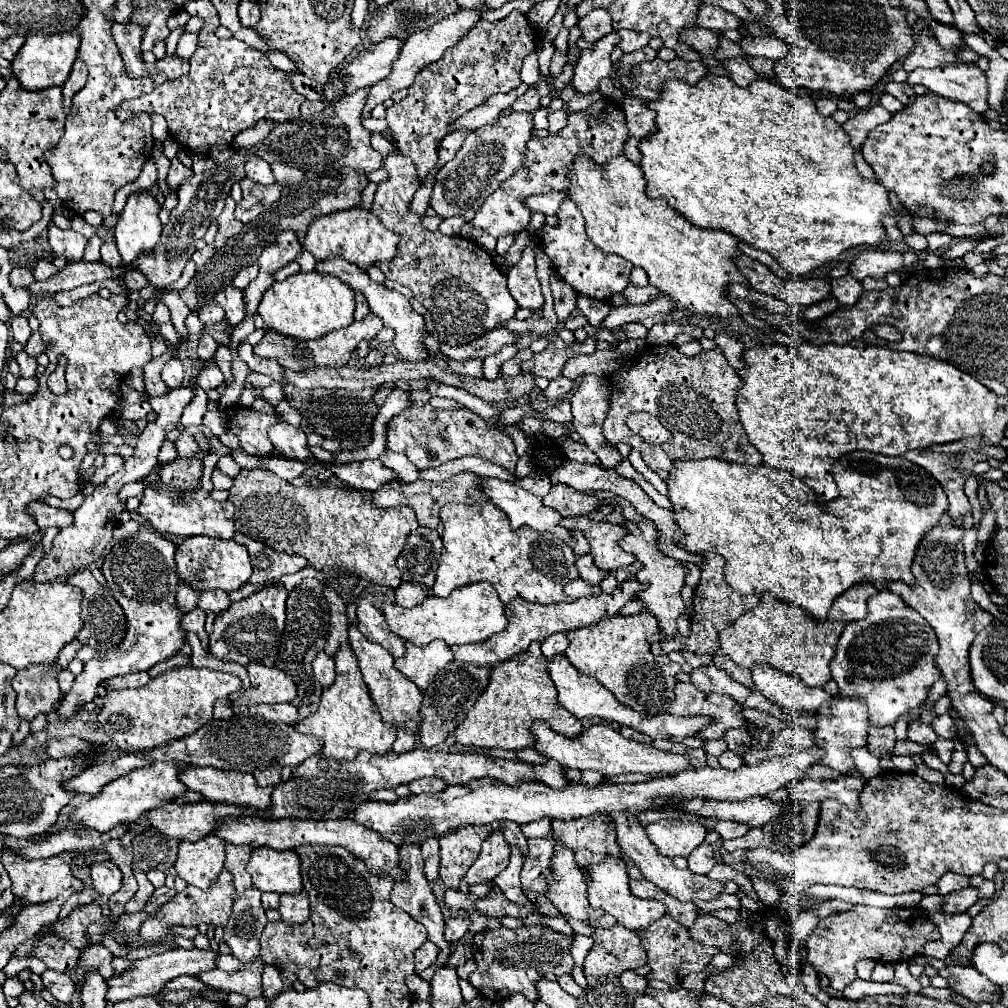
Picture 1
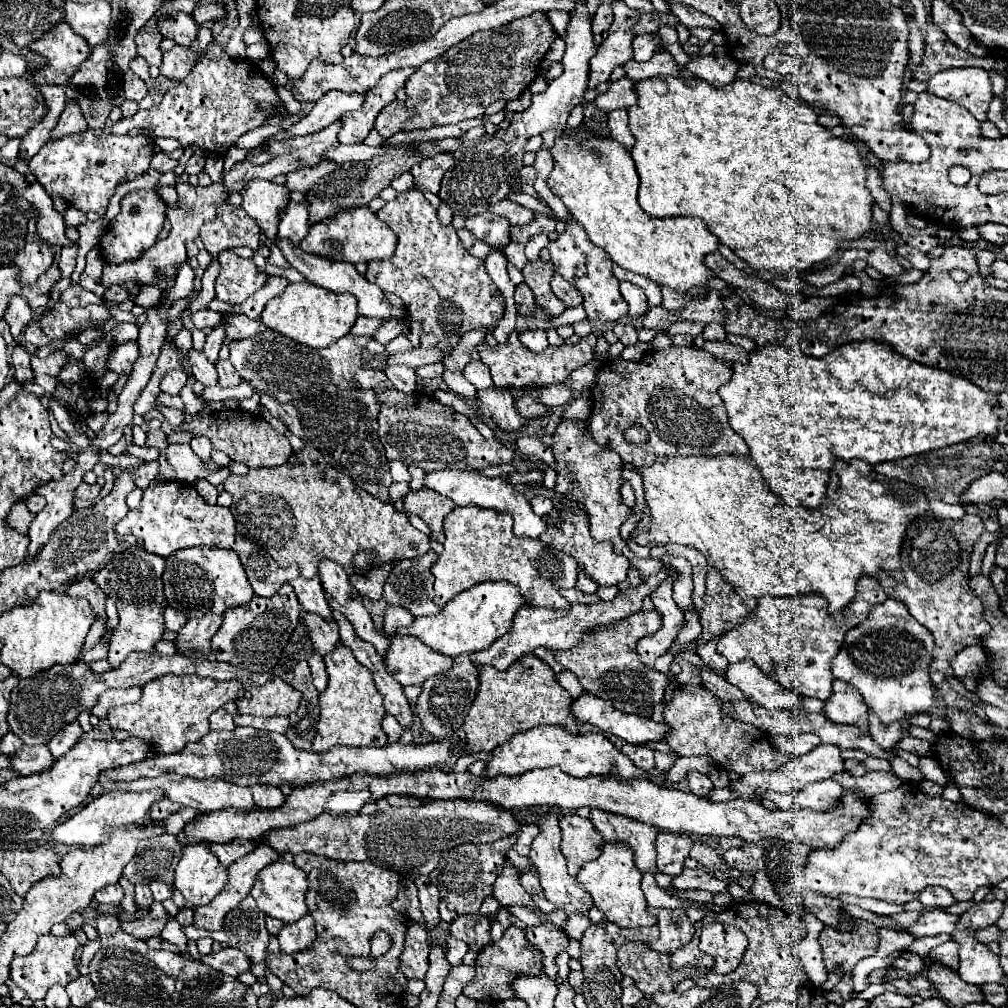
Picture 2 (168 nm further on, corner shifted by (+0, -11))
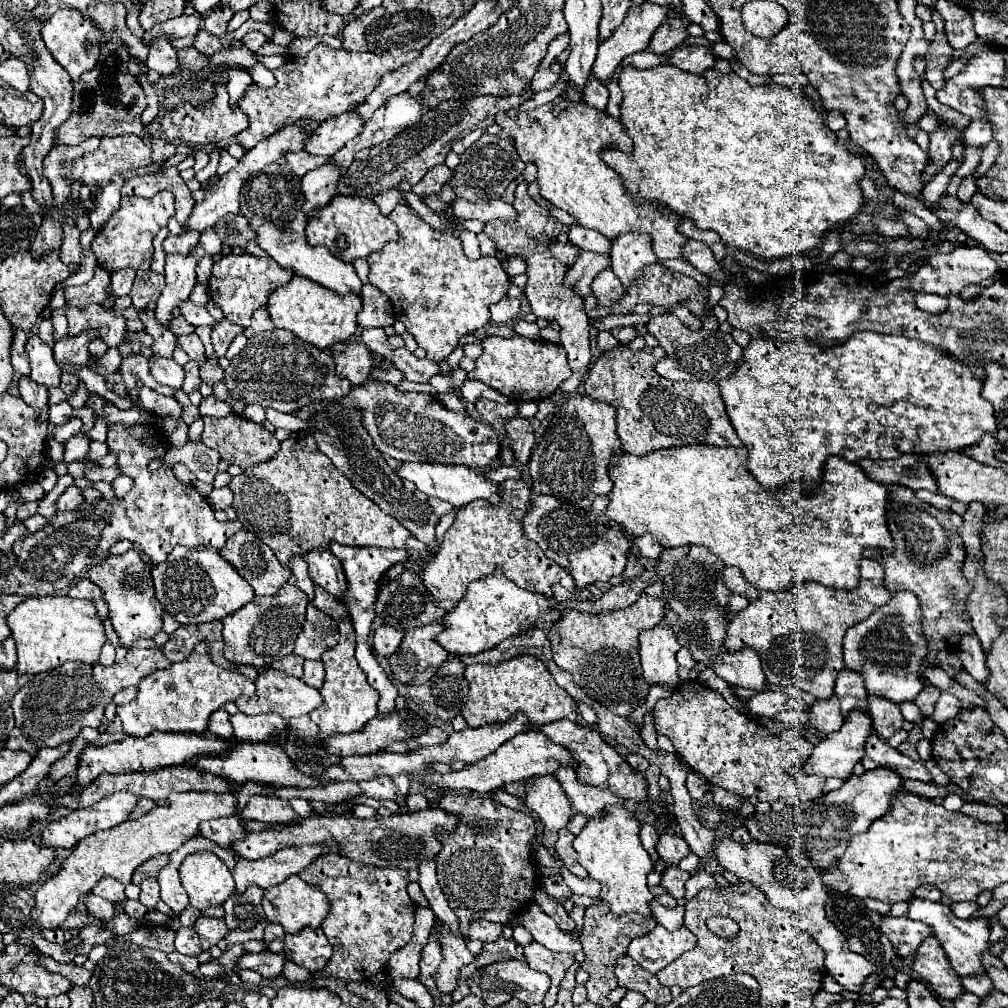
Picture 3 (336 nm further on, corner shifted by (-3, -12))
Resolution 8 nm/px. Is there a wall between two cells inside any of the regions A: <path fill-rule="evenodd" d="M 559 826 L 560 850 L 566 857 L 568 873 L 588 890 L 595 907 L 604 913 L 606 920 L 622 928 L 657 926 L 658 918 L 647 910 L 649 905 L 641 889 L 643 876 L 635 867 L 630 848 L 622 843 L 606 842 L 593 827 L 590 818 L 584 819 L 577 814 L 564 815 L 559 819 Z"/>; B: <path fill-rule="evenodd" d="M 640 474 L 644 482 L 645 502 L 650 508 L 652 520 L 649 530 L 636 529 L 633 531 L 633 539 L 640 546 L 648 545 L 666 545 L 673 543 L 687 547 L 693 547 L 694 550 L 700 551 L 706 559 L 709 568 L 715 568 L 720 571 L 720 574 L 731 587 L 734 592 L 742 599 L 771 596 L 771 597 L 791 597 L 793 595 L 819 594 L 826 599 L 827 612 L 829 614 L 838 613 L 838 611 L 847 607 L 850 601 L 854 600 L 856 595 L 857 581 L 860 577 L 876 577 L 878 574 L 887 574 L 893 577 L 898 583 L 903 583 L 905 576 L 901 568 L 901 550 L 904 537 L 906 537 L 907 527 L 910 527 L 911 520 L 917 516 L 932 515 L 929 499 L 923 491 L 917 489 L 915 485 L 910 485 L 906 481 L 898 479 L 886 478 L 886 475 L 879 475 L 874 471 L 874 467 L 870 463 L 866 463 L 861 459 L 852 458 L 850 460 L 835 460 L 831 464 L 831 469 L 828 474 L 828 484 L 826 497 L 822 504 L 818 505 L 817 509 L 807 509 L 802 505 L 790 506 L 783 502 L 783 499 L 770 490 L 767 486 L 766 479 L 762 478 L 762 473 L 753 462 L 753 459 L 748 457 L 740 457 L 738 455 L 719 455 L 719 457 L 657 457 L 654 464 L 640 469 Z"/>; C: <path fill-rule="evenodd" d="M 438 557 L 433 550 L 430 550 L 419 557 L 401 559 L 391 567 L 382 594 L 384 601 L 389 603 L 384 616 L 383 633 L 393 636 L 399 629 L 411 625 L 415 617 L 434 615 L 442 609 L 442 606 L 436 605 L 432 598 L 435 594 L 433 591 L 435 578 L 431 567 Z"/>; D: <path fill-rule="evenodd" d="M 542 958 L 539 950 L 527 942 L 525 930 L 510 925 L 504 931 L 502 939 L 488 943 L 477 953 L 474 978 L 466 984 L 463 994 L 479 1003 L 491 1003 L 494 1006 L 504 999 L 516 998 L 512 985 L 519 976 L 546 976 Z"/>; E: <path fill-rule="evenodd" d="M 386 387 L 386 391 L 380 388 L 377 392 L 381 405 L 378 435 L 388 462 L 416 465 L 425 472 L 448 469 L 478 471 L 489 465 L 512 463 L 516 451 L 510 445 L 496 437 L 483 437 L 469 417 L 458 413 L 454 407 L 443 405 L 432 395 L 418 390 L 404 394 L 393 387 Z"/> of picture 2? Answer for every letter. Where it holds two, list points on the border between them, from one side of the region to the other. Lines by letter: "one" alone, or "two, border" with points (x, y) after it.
A: two, border (606, 842), (601, 847), (601, 853), (589, 860), (575, 876)
B: one
C: two, border (389, 604), (401, 605), (415, 616)
D: one
E: one

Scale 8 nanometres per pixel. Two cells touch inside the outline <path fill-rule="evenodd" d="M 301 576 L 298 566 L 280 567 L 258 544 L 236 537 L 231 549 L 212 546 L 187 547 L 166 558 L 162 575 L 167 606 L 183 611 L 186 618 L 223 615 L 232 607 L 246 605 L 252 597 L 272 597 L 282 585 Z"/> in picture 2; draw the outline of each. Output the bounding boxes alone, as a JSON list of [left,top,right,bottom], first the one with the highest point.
[[232,537,301,597],[162,546,254,618]]

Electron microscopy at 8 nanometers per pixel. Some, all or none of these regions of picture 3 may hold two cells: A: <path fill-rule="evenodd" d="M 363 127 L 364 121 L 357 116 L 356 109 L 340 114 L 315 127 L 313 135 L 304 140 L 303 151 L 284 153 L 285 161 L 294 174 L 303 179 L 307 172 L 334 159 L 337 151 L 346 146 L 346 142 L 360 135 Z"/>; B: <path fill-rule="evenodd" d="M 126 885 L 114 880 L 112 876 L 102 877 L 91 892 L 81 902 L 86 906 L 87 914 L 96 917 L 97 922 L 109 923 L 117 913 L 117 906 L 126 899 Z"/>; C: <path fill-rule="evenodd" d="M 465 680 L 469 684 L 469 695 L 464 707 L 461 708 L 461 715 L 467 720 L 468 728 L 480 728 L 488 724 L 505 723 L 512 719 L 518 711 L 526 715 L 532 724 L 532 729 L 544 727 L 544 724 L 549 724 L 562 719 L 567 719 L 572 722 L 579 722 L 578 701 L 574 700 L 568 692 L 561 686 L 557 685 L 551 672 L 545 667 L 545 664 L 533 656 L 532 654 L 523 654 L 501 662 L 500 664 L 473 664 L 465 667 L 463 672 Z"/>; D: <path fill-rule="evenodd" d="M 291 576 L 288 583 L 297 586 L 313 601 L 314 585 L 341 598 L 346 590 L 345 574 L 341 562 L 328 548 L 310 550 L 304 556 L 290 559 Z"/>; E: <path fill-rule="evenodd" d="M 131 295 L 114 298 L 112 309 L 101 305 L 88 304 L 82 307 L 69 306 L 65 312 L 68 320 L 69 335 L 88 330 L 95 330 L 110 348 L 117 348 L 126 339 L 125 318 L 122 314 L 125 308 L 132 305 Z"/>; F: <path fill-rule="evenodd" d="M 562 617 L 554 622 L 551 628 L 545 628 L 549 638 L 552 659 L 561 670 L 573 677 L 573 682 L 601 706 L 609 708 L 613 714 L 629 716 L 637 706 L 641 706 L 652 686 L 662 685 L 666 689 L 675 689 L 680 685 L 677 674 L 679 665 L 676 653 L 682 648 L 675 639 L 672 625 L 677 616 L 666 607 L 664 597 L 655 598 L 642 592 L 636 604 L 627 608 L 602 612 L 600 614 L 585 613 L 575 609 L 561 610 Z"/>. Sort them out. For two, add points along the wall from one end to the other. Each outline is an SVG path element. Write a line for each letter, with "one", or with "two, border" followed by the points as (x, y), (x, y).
A: two, border (303, 150), (308, 153), (325, 155), (331, 158)
B: two, border (91, 893), (109, 899), (116, 904)
C: one
D: two, border (302, 556), (307, 565), (308, 575), (314, 584)
E: one
F: two, border (666, 608), (660, 622), (638, 636), (641, 671), (650, 686)

